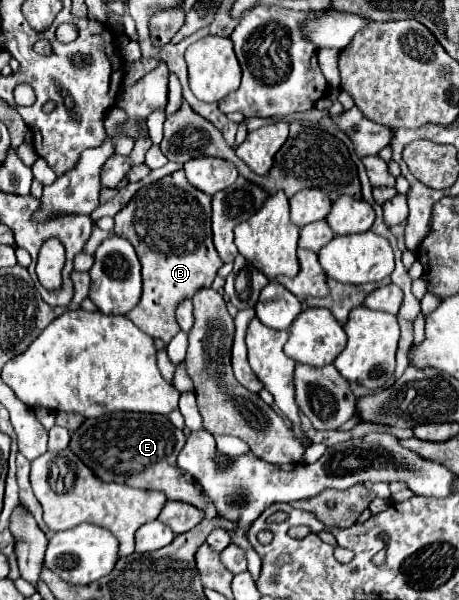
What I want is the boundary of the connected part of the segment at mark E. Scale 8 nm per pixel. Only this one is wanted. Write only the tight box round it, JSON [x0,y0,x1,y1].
[69,412,217,518]

